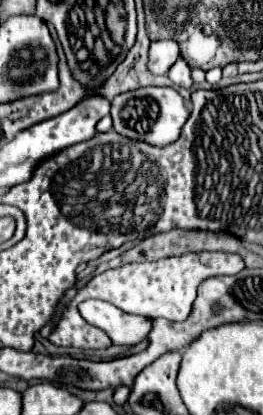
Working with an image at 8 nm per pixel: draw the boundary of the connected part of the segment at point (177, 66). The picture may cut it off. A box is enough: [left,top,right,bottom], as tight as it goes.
[168,59,192,89]

